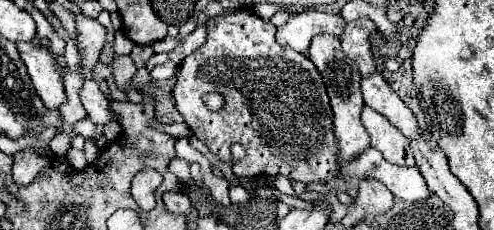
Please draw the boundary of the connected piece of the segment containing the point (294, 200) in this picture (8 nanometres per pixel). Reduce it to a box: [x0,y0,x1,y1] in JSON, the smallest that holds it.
[271,187,315,208]

